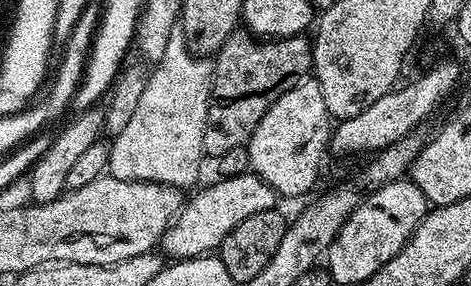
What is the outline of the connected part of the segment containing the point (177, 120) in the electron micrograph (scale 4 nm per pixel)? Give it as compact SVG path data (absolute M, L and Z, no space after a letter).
M176 28L172 32L172 40L168 40L168 48L164 48L164 56L160 56L160 60L153 63L148 88L144 88L132 120L128 120L124 132L113 135L110 145L109 177L137 182L159 182L179 188L192 185L202 170L204 128L213 89L213 65L205 57L193 54L181 29Z

